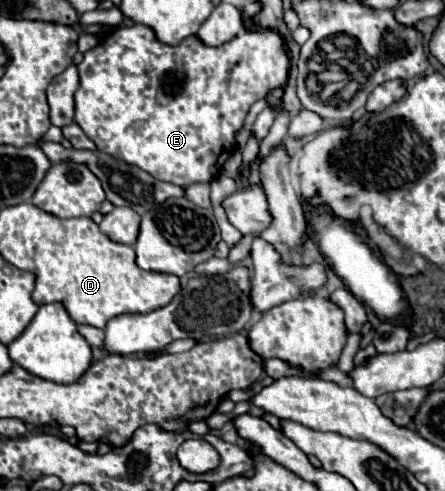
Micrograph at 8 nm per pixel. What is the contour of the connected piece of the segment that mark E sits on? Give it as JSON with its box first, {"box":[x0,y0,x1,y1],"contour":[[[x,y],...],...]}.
{"box":[75,24,289,188],"contour":[[[133,24],[133,26],[121,26],[121,28],[105,34],[103,40],[95,48],[85,52],[85,58],[79,64],[79,76],[81,76],[81,86],[75,92],[75,120],[83,128],[83,132],[95,142],[97,150],[107,152],[113,158],[123,160],[127,164],[133,164],[133,166],[149,172],[157,180],[171,182],[171,184],[177,184],[177,186],[183,188],[183,186],[189,186],[189,184],[195,184],[195,182],[211,182],[211,178],[215,178],[215,174],[219,174],[219,168],[221,168],[225,156],[229,156],[235,148],[235,134],[243,128],[243,122],[247,118],[247,112],[249,112],[251,104],[265,98],[273,88],[279,88],[287,82],[289,54],[287,54],[283,38],[273,30],[253,30],[253,32],[235,36],[227,44],[221,44],[221,46],[213,48],[213,46],[201,44],[201,40],[197,40],[197,36],[187,36],[177,46],[161,44],[157,40],[153,28],[149,28],[145,24]]]}

